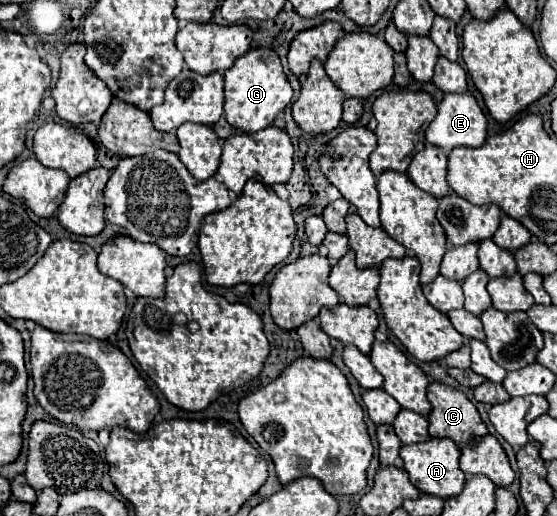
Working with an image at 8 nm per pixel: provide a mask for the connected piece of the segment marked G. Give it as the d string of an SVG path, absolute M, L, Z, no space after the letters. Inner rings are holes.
M257 48L237 58L235 66L225 74L225 116L227 122L245 132L253 134L273 124L275 116L291 102L293 88L283 72L279 56L269 48Z

